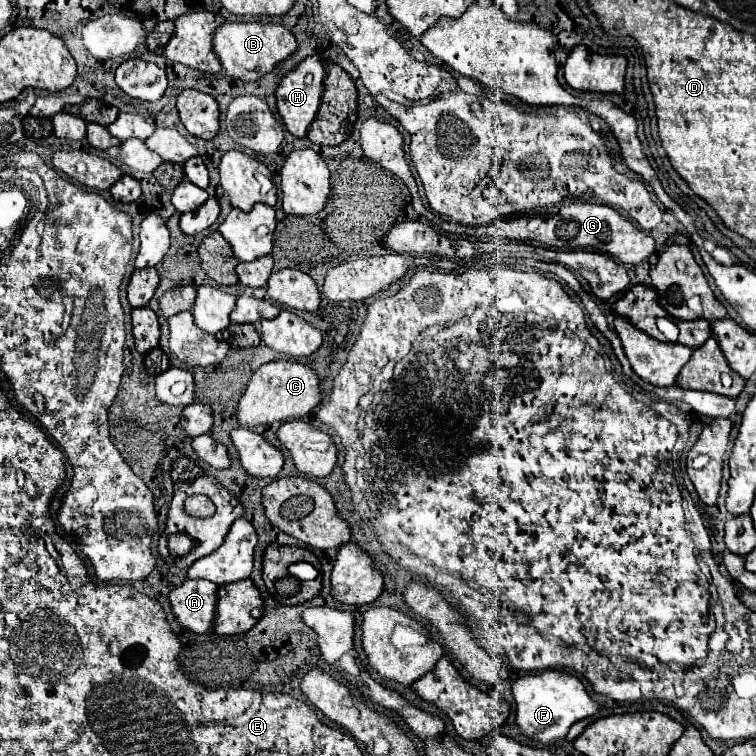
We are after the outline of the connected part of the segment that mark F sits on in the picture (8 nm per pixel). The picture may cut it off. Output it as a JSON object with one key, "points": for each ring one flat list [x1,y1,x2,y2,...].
{"points":[[545,670,539,674,529,674,511,684,511,694,517,704,517,718,515,726,525,734,527,738,533,738,533,742,539,744,553,744,569,732,569,728,583,718,589,718,597,714,601,708,597,702,593,702,581,684,581,680,573,674,559,672,559,670]]}

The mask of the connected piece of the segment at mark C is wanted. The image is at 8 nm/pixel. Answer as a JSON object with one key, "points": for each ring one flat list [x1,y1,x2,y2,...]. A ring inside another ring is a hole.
{"points":[[277,360,263,364,253,372,243,396,237,402,235,418,239,426,255,430,257,426,301,418,307,412,311,412,319,402,321,402,321,390,313,370,295,360]]}

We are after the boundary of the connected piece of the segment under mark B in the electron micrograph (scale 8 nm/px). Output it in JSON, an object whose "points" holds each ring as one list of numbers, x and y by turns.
{"points":[[225,22,213,34,213,50,223,66,223,72,231,78,257,80,263,74,271,72,277,62,285,60,297,48,295,36,281,24,263,24,263,22]]}

